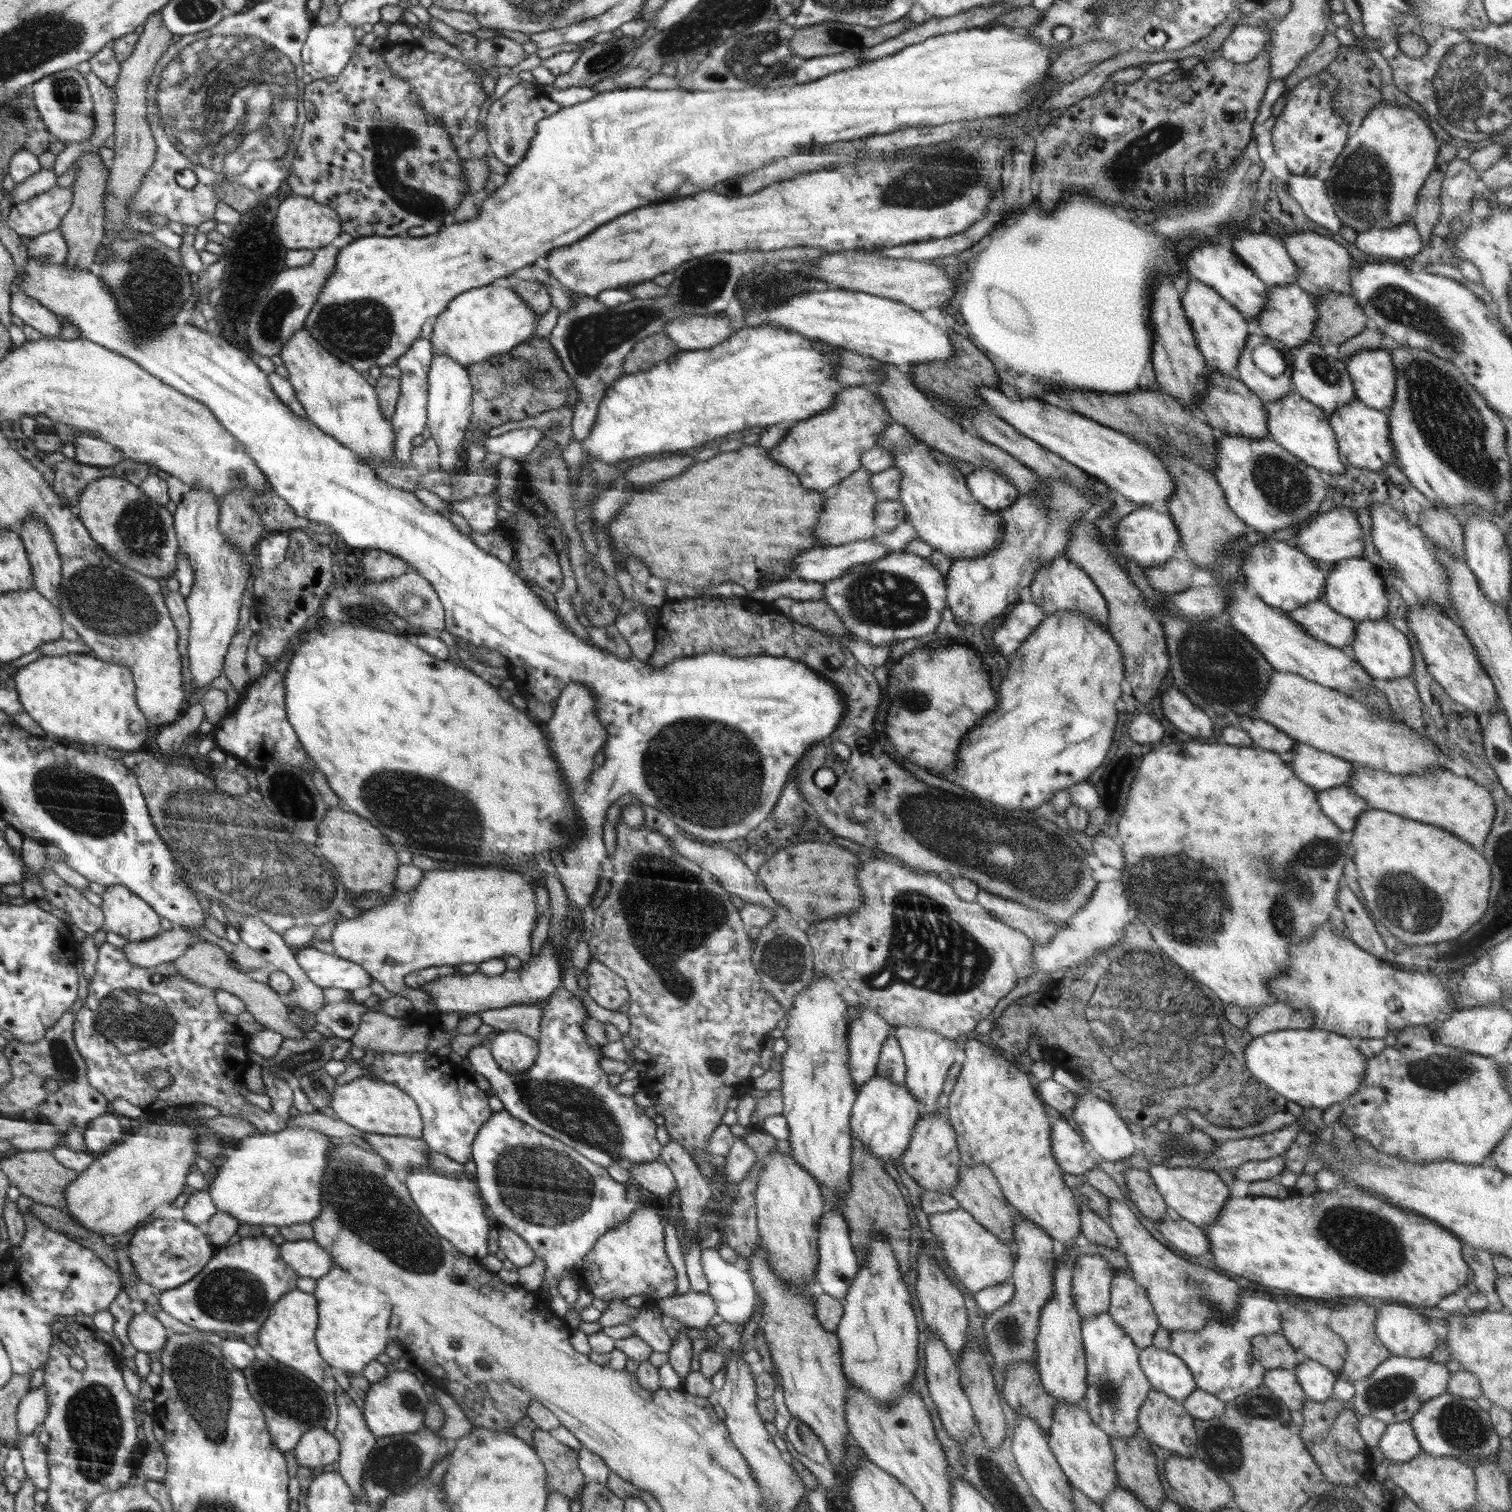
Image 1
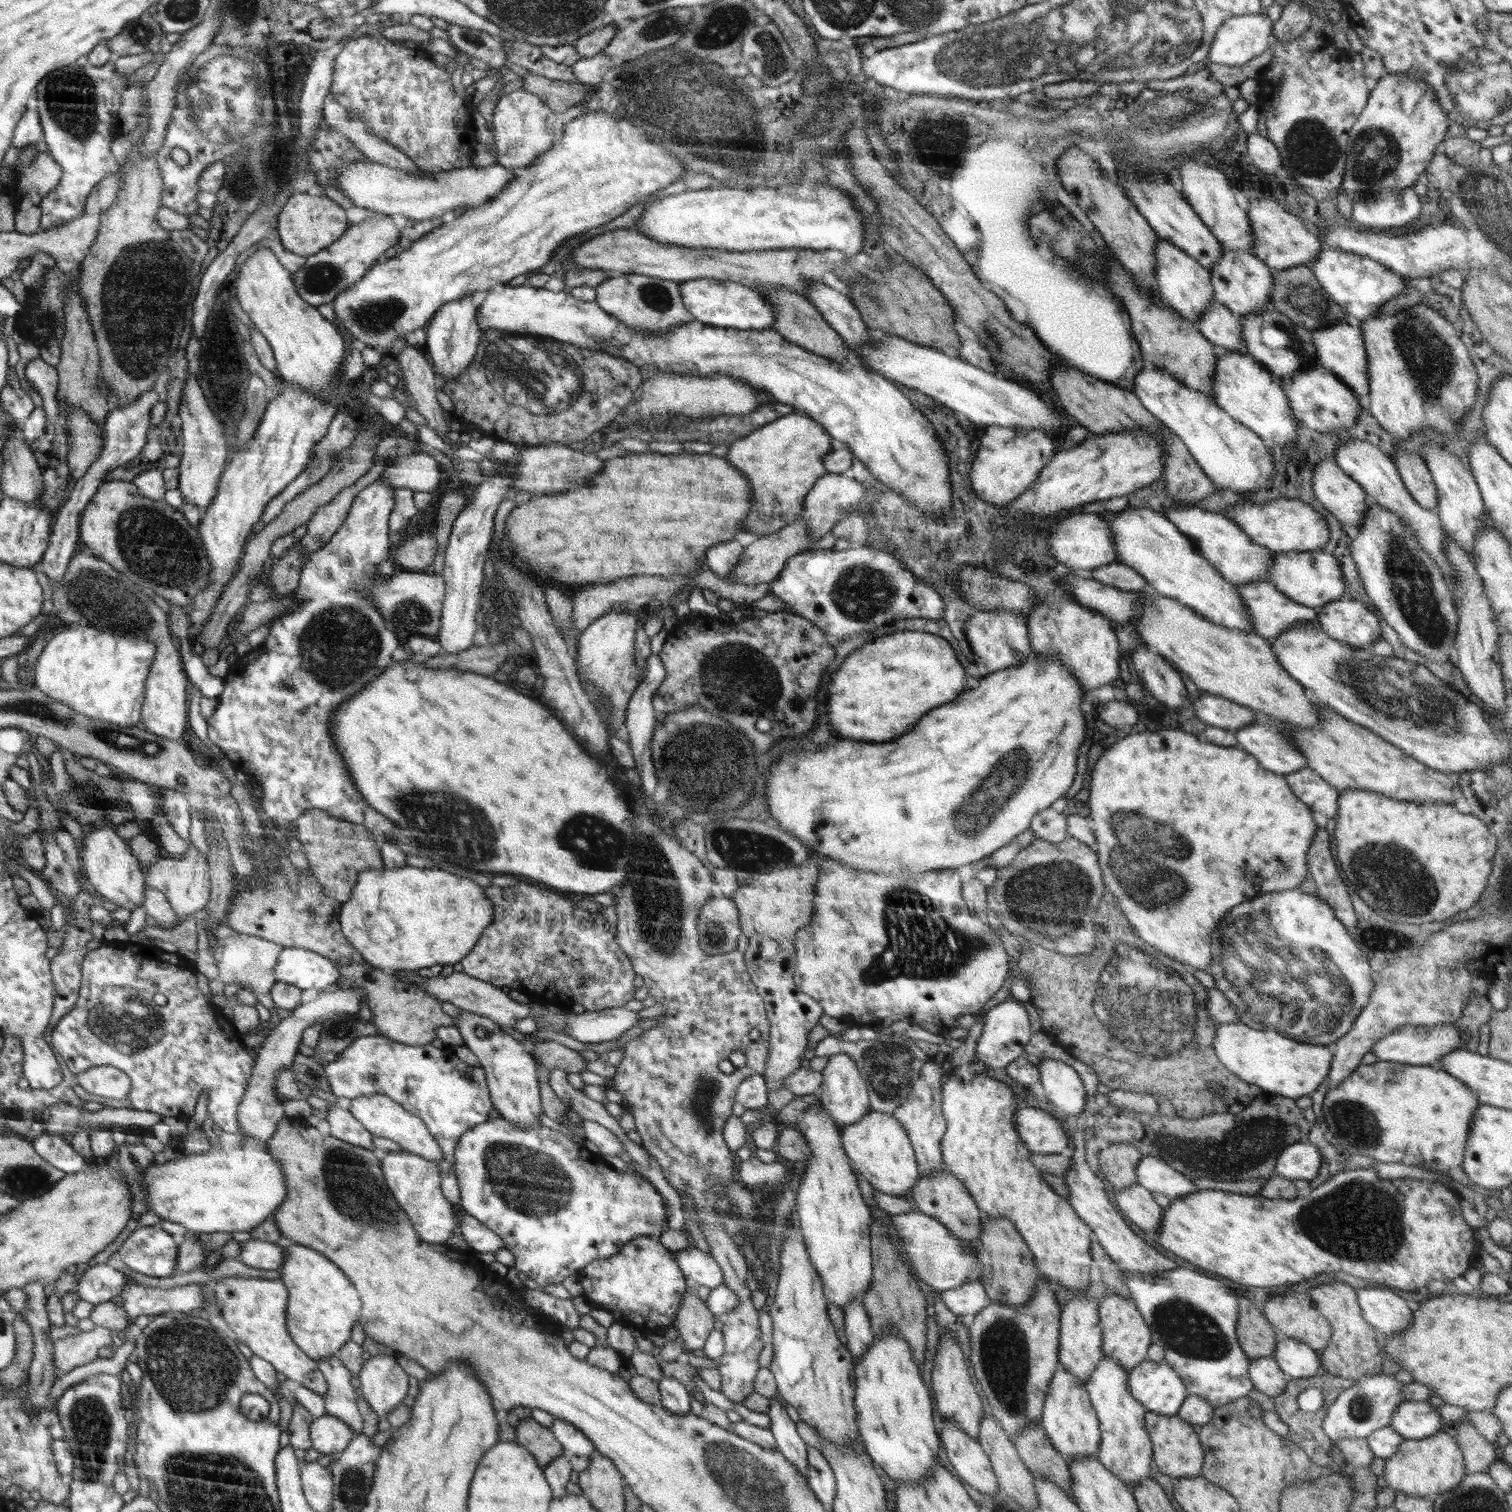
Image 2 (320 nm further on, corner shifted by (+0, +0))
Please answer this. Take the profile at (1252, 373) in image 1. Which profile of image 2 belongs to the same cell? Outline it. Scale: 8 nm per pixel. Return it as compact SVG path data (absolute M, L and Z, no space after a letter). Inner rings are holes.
M1216 300L1200 316L1199 331L1223 352L1248 353L1243 342L1241 316Z

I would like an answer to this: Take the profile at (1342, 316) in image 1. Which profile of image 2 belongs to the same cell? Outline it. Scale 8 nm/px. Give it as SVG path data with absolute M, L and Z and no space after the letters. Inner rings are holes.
M1298 265L1284 270L1273 270L1270 298L1273 309L1286 315L1298 326L1308 331L1326 328L1345 319L1347 314L1326 294L1308 265Z

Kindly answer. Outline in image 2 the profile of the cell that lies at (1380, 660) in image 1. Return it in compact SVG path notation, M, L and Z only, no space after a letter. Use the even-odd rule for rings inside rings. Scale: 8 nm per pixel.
M1342 596L1338 600L1316 607L1317 624L1333 639L1345 642L1358 650L1368 650L1381 638L1379 617L1359 600Z

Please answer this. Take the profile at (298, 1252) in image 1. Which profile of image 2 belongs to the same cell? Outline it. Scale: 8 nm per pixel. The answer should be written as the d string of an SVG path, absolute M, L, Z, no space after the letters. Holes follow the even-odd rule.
M250 1239L241 1243L238 1261L255 1269L277 1270L286 1262L286 1248L266 1240Z

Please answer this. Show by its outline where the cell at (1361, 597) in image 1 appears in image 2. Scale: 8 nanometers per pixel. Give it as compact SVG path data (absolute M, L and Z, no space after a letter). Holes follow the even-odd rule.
M1322 550L1276 553L1267 574L1267 581L1288 598L1312 608L1321 607L1346 595L1341 562Z

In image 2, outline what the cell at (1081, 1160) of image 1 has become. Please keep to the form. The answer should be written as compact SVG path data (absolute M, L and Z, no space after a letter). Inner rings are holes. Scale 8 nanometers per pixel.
M1036 1107L1018 1108L1013 1114L1014 1123L1016 1123L1016 1133L1020 1137L1020 1141L1024 1143L1024 1147L1028 1151L1036 1154L1050 1155L1060 1154L1062 1150L1068 1147L1068 1138L1058 1119Z

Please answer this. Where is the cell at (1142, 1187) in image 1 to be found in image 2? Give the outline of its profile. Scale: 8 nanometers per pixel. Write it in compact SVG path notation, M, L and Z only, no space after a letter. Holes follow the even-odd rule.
M1114 1142L1098 1152L1100 1170L1117 1191L1137 1183L1136 1166L1142 1158L1142 1152L1128 1142Z

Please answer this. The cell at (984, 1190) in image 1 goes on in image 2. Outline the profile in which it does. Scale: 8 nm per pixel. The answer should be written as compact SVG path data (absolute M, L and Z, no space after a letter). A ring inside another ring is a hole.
M981 1215L981 1220L983 1227L975 1254L980 1264L980 1276L977 1279L992 1303L1008 1306L1026 1304L1035 1293L1039 1280L1032 1251L1007 1218L987 1218L987 1215Z

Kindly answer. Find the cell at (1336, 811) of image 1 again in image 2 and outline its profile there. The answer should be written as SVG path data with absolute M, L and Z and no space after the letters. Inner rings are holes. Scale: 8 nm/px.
M1311 768L1284 775L1290 791L1312 811L1320 811L1329 818L1336 818L1340 791L1328 785L1323 778Z

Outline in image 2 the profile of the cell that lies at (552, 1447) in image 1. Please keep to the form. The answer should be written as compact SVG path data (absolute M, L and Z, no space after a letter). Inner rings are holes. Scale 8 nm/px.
M532 1417L520 1421L515 1427L515 1433L515 1441L534 1453L542 1469L557 1456L566 1453L561 1441L554 1440L552 1429L541 1425Z

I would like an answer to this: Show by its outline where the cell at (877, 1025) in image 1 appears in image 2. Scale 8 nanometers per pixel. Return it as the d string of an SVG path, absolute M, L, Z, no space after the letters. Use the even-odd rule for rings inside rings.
M834 1054L826 1067L821 1071L823 1076L822 1084L819 1086L818 1097L823 1110L835 1120L840 1128L846 1125L854 1125L862 1120L863 1116L870 1114L869 1094L865 1080L859 1075L855 1062L847 1054Z

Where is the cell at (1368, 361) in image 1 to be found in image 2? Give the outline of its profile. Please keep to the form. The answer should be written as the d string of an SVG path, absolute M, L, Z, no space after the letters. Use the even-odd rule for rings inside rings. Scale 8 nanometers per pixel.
M1347 315L1344 320L1336 324L1311 331L1311 337L1318 363L1342 378L1358 397L1369 394L1367 354L1360 319Z

